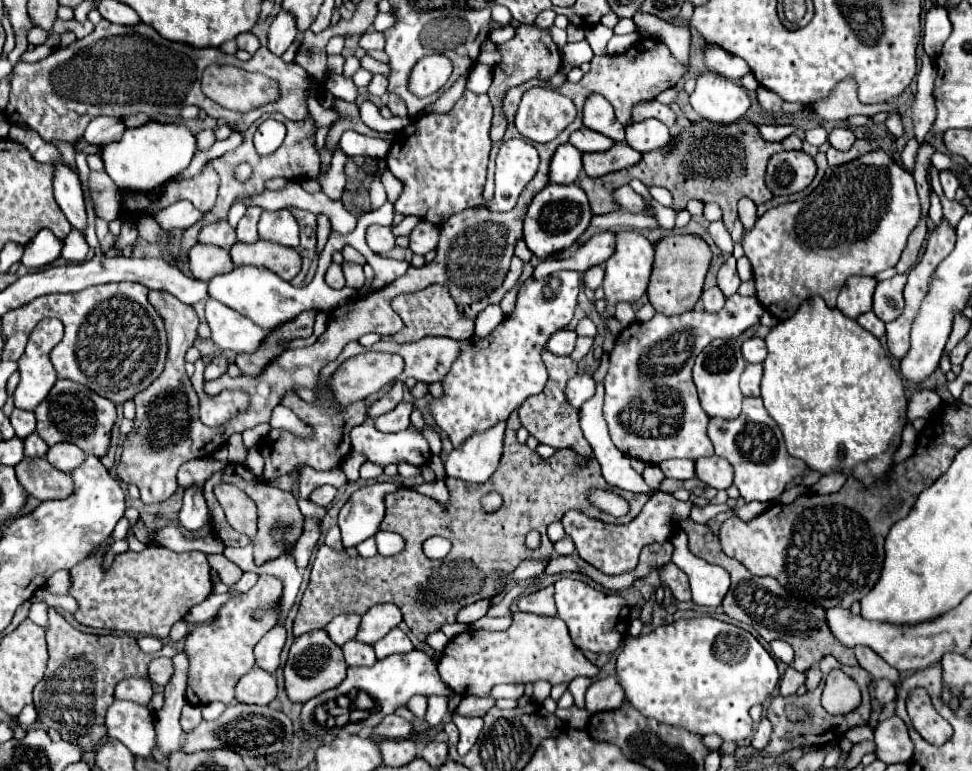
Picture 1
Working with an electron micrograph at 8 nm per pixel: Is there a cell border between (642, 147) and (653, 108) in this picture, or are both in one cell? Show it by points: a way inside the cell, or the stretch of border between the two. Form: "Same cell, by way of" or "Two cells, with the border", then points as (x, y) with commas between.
Two cells, with the border (628, 123), (635, 124), (650, 118), (655, 118), (661, 121), (661, 123), (664, 123), (669, 128)

